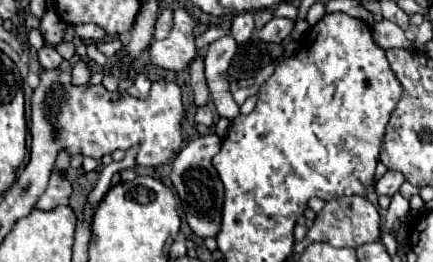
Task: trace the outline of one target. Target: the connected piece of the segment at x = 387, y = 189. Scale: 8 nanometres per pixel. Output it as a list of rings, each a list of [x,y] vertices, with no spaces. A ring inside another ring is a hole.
[[[388,171],[382,179],[378,179],[378,183],[376,183],[376,193],[378,193],[378,195],[388,195],[388,197],[392,197],[392,195],[398,193],[398,189],[400,189],[400,185],[402,185],[404,181],[406,181],[406,179],[404,179],[404,175],[402,175],[400,171]]]

